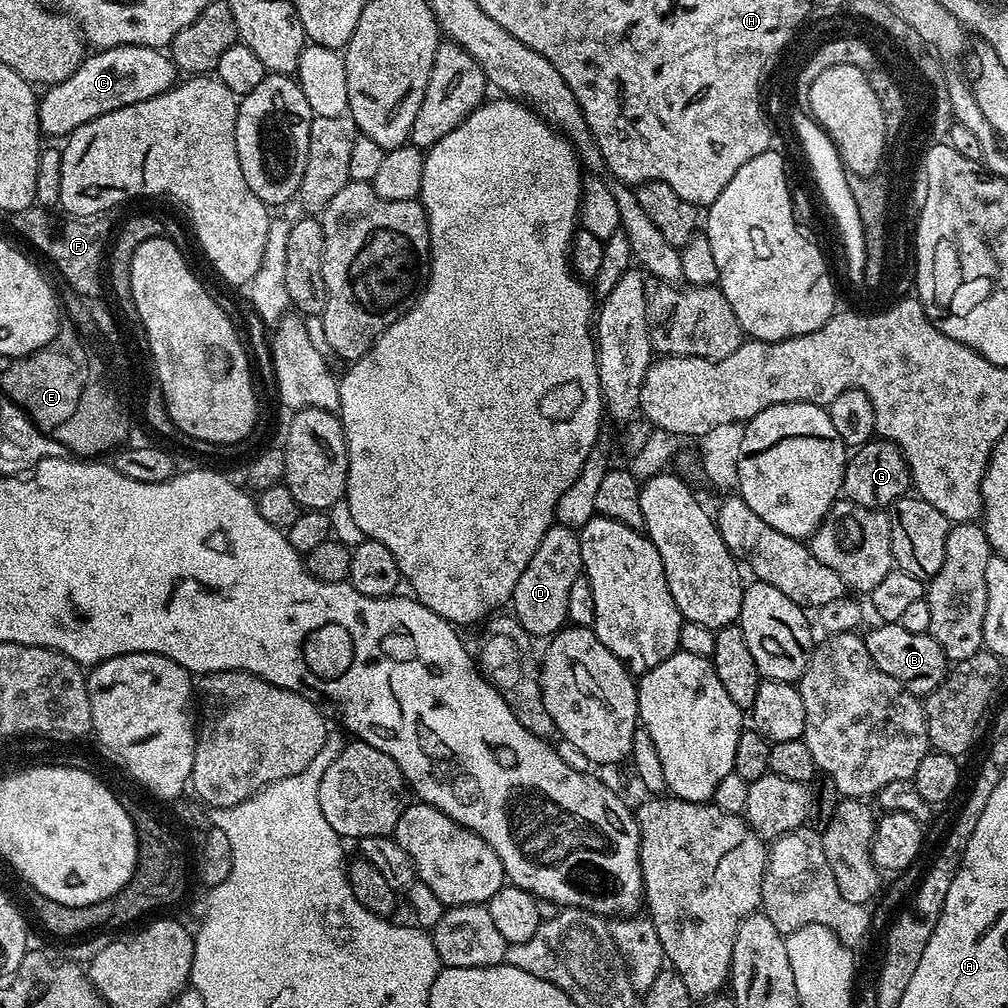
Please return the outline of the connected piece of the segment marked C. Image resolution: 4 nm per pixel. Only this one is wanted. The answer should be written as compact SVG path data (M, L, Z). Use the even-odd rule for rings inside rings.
M114 46L93 51L85 55L84 61L78 66L78 70L74 70L74 74L70 74L70 78L51 85L45 91L48 93L39 97L41 133L45 137L66 138L74 130L78 130L78 126L102 114L110 114L110 110L118 110L134 102L146 102L146 98L162 94L177 80L178 69L173 64L171 55L165 54L161 49Z

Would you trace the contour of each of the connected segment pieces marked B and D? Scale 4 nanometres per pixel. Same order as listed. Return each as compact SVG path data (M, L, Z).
M883 622L875 625L869 632L863 633L864 645L866 650L870 650L870 658L874 658L874 666L890 678L902 682L902 686L917 698L929 696L944 681L944 677L950 671L950 661L938 646L938 642L927 632L922 634L910 634L910 630L902 630L899 622L894 624L885 624Z
M553 523L551 528L542 534L542 542L538 542L538 550L534 550L534 558L522 570L522 578L514 586L514 594L510 601L511 615L524 627L533 638L551 638L569 623L566 605L570 603L570 586L574 586L574 578L582 574L580 566L580 537L577 529L568 528L564 524Z

